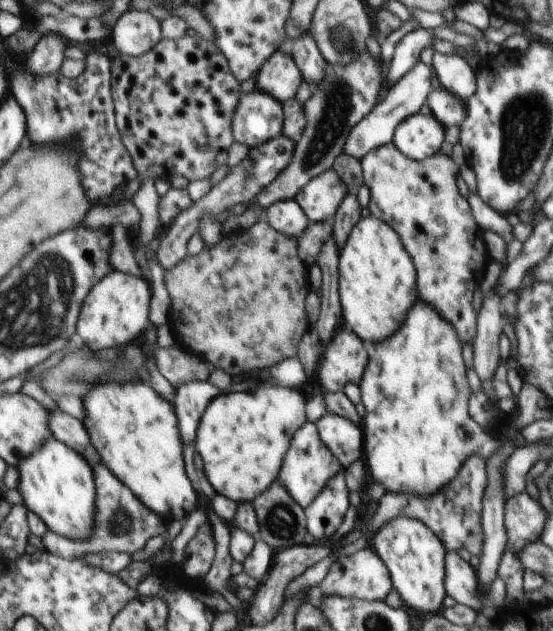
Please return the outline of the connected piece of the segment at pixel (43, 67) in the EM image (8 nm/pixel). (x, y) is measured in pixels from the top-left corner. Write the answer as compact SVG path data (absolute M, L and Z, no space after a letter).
M48 33L38 41L36 49L28 54L28 61L24 61L24 63L34 73L49 76L54 71L58 72L60 65L63 64L64 49L66 49L64 37L58 33Z

